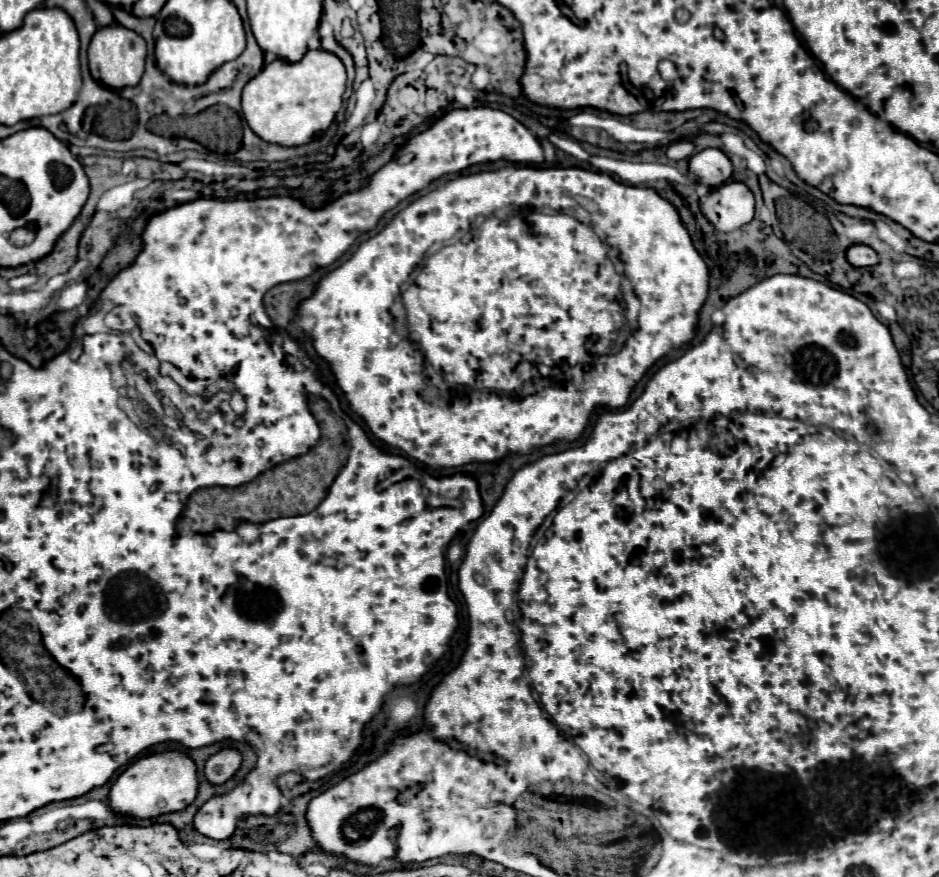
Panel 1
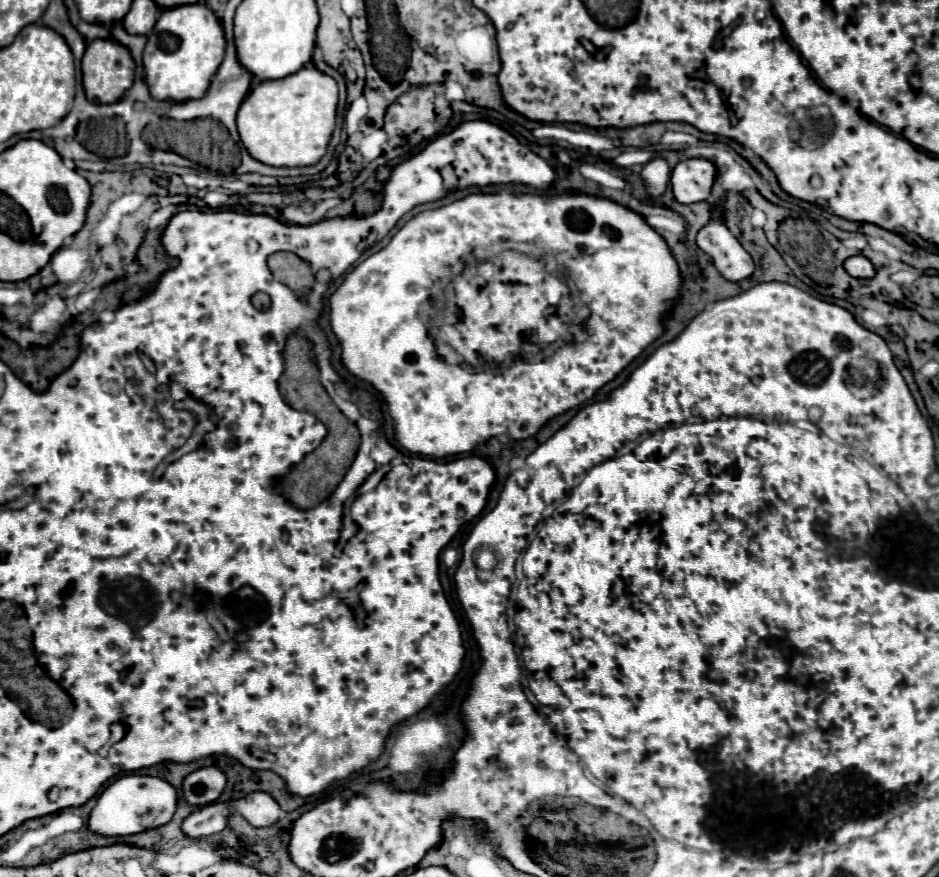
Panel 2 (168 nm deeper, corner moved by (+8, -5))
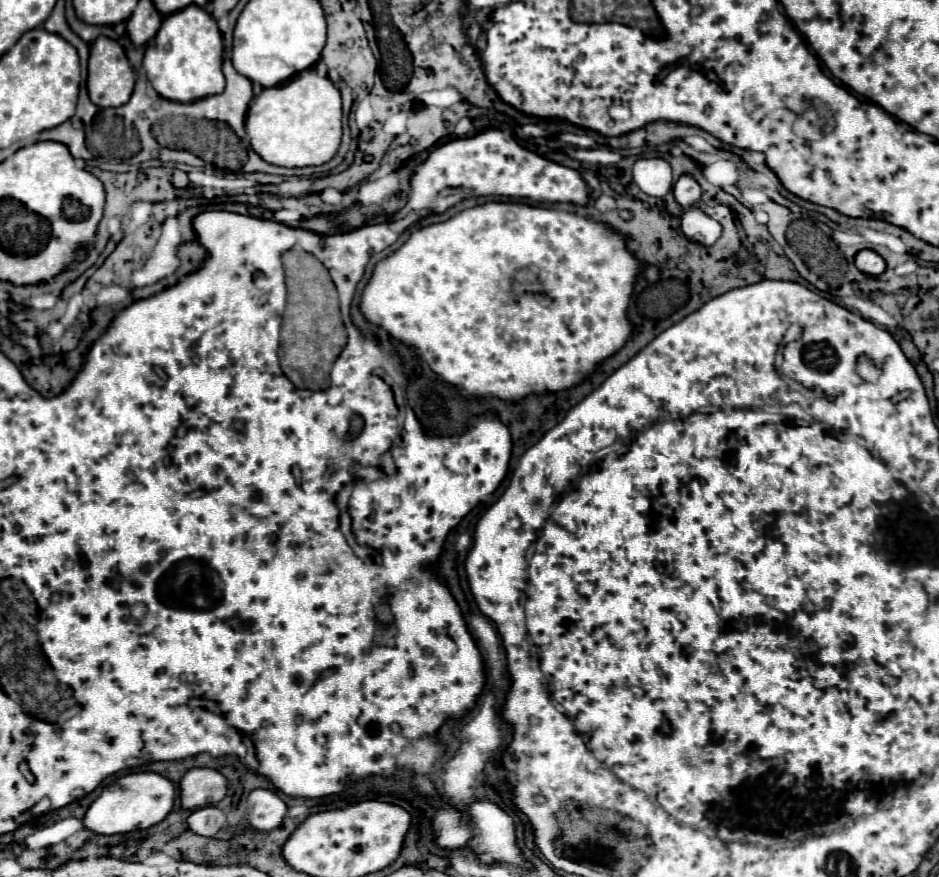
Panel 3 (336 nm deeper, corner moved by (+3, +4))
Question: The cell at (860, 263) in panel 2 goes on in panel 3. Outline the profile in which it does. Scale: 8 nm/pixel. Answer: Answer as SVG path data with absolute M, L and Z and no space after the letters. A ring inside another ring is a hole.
M861 250L861 252L855 256L855 266L857 266L861 272L869 274L869 276L879 276L879 274L885 272L885 268L887 268L885 260L883 260L877 252L873 252L873 250Z

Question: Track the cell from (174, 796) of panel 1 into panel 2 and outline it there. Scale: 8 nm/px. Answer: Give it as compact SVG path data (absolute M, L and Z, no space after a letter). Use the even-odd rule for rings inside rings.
M136 773L122 775L116 781L112 781L98 797L98 803L90 813L88 827L94 833L104 835L104 837L134 835L134 833L146 831L146 829L166 825L172 819L172 815L176 813L176 801L178 801L176 789L160 777L136 775Z

